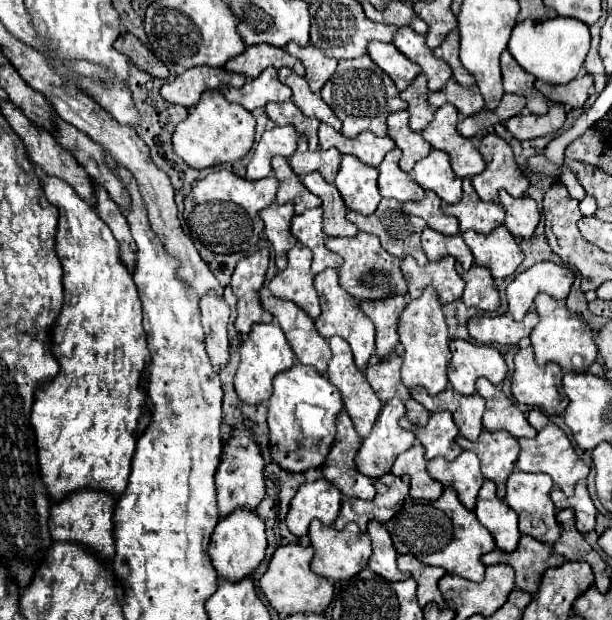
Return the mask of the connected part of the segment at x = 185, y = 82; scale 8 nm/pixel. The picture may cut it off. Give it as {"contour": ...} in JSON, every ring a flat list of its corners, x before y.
{"contour":[[194,67,178,75,174,81,162,85,160,93,166,101,178,103,184,107,192,107,198,103,200,95,206,89,220,89,222,85,230,83,230,73,224,69,212,69,212,67]]}

